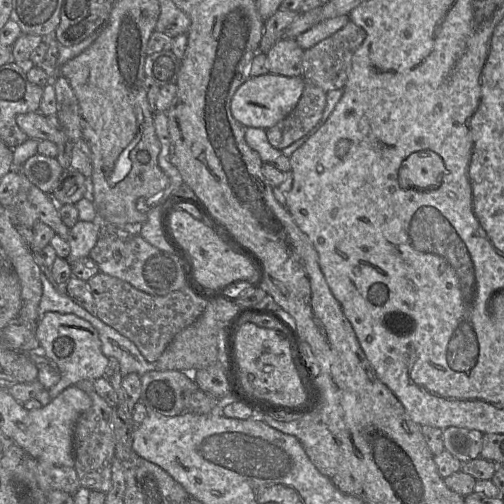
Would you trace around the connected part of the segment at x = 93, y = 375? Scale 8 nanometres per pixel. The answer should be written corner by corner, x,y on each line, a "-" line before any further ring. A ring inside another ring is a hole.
46,312
39,317
35,336
43,353
60,373
60,380
48,391
53,400
62,391
83,380
96,380
104,377
108,358
102,353
101,341
96,329
86,320
74,314

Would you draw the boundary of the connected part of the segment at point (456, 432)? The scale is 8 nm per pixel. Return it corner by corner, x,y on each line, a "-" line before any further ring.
451,426
443,430
446,451
462,463
480,457
483,433
474,429

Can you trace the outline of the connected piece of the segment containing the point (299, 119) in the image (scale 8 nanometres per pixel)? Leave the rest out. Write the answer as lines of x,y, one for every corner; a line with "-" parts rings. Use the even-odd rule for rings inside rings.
305,82
303,93
295,108
276,125
266,130
269,143
283,150
307,135
321,120
326,105
326,92

